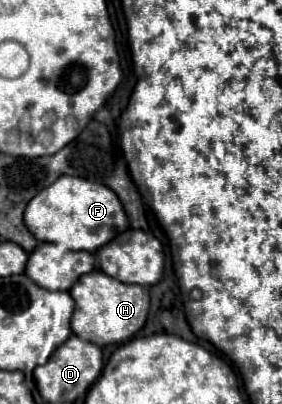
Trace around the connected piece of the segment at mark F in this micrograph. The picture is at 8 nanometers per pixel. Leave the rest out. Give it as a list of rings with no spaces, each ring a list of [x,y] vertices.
[[[60,177],[30,199],[24,211],[24,225],[38,241],[58,243],[70,251],[96,253],[118,233],[128,229],[128,217],[124,215],[118,195],[110,187],[82,177]]]

